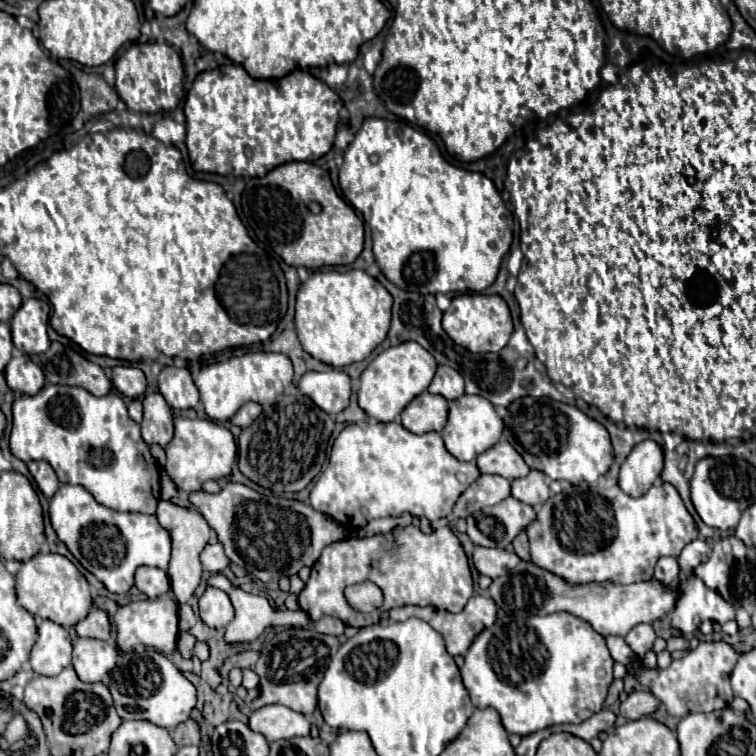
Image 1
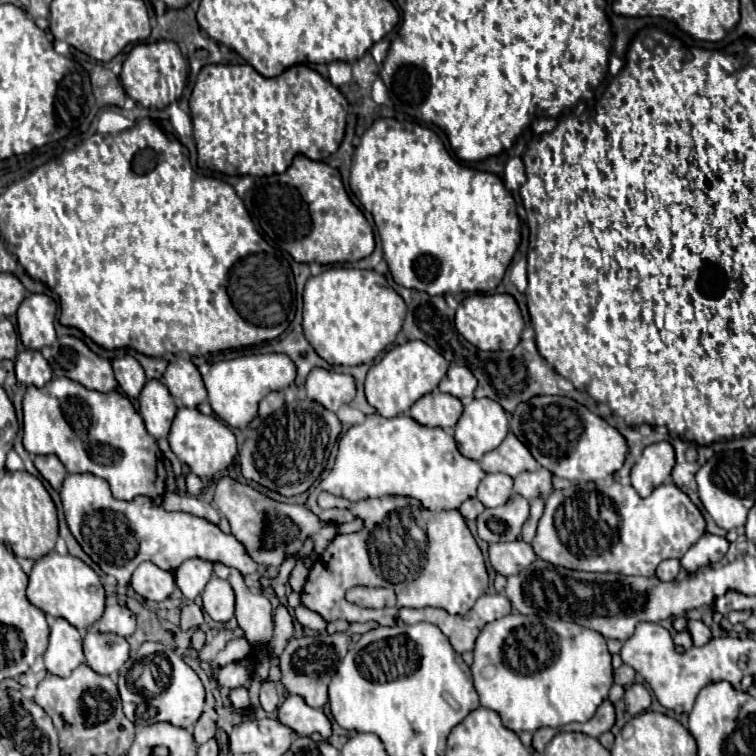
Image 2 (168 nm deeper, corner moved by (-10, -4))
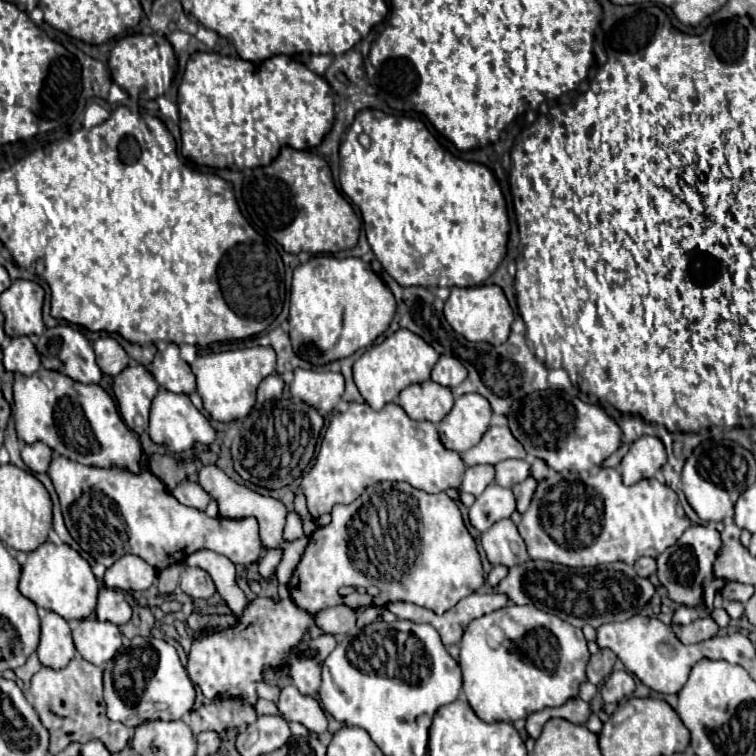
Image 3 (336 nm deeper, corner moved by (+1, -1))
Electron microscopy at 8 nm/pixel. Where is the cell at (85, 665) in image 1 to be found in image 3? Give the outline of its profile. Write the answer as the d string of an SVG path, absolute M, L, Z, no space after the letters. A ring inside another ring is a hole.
M83 619L79 627L73 629L73 641L83 659L93 665L109 661L121 647L121 631L113 623Z

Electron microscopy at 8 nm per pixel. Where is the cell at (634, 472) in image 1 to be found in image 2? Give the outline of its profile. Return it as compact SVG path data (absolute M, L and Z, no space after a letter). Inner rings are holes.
M668 442L650 444L644 448L640 460L632 466L630 478L634 490L646 498L652 490L664 484L674 468L674 448Z

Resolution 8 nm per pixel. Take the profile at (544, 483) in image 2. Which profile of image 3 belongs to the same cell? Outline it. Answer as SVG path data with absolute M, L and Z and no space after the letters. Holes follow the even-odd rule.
M505 459L495 465L495 483L501 487L513 487L531 475L531 467L523 459Z

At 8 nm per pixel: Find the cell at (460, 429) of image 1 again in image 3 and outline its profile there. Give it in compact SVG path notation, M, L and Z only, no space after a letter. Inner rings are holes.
M477 393L461 395L437 425L441 443L451 451L463 453L481 441L481 435L489 429L489 421L491 407L485 397Z

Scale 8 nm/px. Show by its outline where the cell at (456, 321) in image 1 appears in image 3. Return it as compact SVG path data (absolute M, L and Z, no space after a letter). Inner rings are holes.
M499 285L453 287L451 295L445 301L445 319L459 335L465 335L465 339L469 341L485 341L485 343L501 345L509 337L513 311Z

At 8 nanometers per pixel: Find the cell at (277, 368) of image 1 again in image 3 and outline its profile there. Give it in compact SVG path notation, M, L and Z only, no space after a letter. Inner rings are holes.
M245 347L223 353L199 355L191 363L191 371L197 377L197 393L203 399L205 411L221 423L229 423L235 419L247 417L251 407L255 405L255 389L257 385L271 373L275 373L275 355L271 347Z

